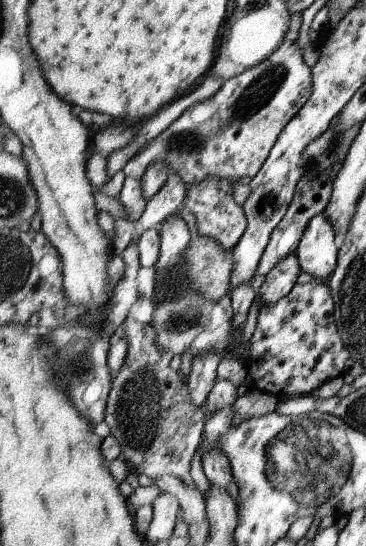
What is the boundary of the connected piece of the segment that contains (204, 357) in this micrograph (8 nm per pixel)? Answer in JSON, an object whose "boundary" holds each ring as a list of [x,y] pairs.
{"boundary":[[[206,350],[193,357],[190,373],[186,378],[193,404],[205,405],[210,390],[218,380],[217,369],[221,358],[214,350]]]}

